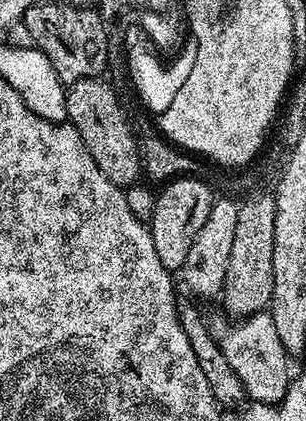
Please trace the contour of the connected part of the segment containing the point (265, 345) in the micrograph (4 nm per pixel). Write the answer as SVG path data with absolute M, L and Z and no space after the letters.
M260 313L240 318L238 321L223 319L210 320L209 330L225 361L229 361L233 373L241 377L241 385L247 390L248 396L256 403L279 404L289 386L289 356L281 345L281 337L277 337L277 325L273 325L273 317L270 313Z

